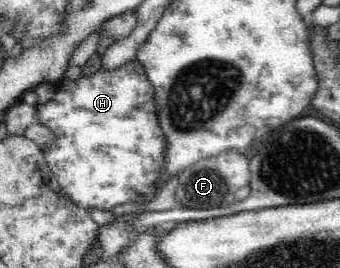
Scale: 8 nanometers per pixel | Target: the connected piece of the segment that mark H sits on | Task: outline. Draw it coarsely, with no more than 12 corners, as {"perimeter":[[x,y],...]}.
{"perimeter":[[137,58],[38,109],[66,197],[151,201],[166,151]]}

